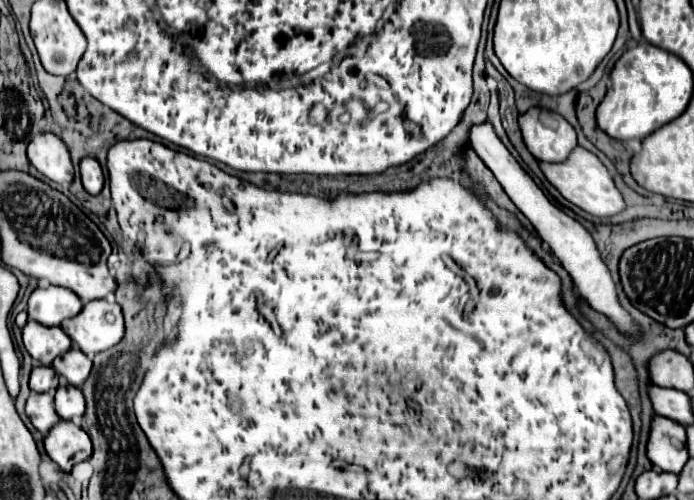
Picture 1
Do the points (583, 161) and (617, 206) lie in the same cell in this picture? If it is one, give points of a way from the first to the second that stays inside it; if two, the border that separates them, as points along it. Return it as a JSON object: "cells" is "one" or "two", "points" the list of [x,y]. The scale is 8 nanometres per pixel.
{"cells":"one","points":[[606,196]]}

